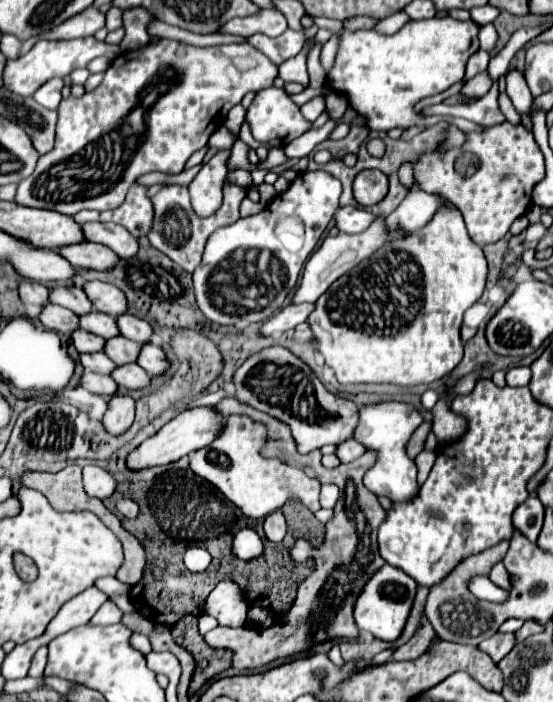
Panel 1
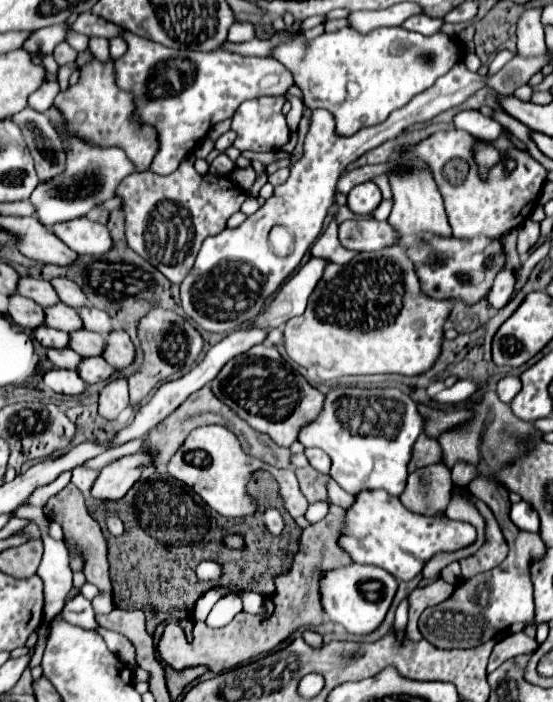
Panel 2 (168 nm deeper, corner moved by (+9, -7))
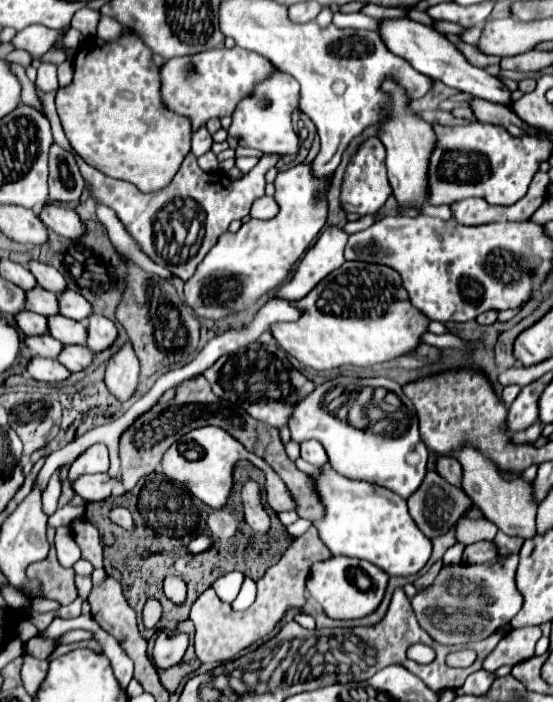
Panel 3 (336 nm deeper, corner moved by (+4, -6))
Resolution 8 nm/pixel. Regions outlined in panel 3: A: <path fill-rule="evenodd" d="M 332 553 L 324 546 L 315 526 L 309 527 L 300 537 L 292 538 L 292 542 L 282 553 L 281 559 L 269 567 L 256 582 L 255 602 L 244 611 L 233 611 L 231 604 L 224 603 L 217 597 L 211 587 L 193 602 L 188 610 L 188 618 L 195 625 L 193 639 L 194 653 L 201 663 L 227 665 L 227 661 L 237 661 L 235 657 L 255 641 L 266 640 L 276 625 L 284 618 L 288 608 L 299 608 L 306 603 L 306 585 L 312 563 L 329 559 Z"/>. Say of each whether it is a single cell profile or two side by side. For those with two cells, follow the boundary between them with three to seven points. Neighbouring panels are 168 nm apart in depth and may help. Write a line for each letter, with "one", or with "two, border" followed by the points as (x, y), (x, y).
A: one

